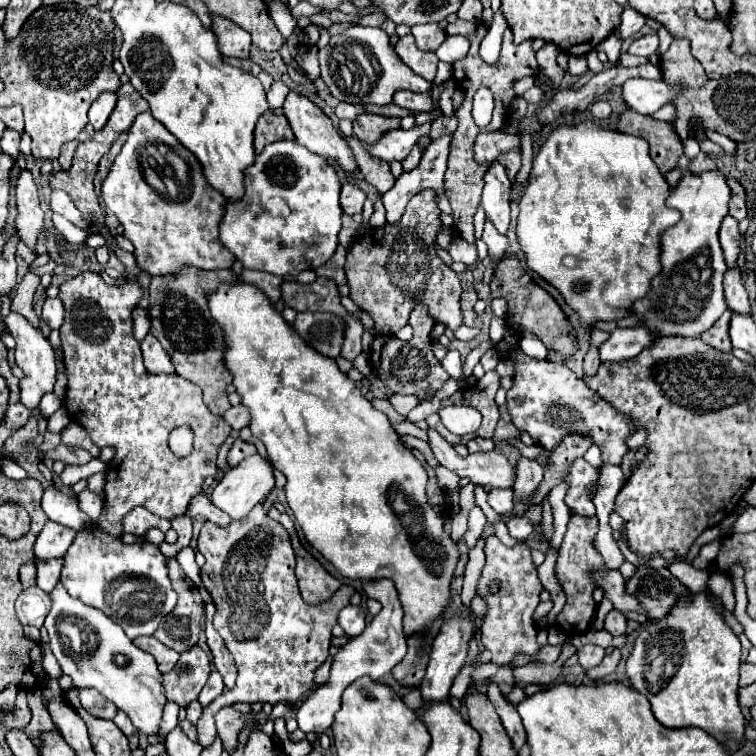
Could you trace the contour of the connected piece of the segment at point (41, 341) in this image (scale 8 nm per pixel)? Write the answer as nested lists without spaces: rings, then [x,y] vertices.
[[[11,311],[7,315],[7,327],[9,327],[9,333],[13,335],[13,339],[17,341],[17,351],[15,351],[15,361],[17,365],[23,369],[25,377],[21,379],[21,403],[27,407],[27,409],[33,409],[39,405],[39,399],[45,395],[45,393],[51,393],[53,391],[53,385],[55,385],[55,357],[53,357],[53,349],[49,345],[49,341],[45,339],[45,335],[41,333],[41,329],[33,327],[23,315]]]

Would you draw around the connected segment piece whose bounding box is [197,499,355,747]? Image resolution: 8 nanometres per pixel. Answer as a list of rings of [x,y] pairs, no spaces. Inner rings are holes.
[[[265,499],[253,507],[253,511],[243,521],[231,521],[227,527],[219,527],[211,521],[203,523],[203,529],[197,539],[197,547],[205,557],[205,565],[201,569],[201,579],[215,603],[215,617],[213,627],[215,631],[225,639],[227,649],[231,651],[235,665],[237,665],[237,683],[233,689],[225,691],[221,697],[217,697],[213,703],[209,703],[203,709],[201,719],[197,721],[197,733],[199,743],[203,747],[209,747],[215,739],[215,713],[221,707],[227,707],[231,703],[285,703],[291,709],[295,709],[313,689],[317,687],[313,677],[315,671],[325,663],[329,657],[331,647],[331,627],[337,623],[337,615],[343,607],[349,605],[349,597],[355,593],[351,585],[341,585],[341,589],[327,601],[319,605],[307,605],[303,603],[297,579],[295,579],[295,553],[289,541],[287,531],[283,525],[275,523],[271,517],[267,517],[263,509]]]

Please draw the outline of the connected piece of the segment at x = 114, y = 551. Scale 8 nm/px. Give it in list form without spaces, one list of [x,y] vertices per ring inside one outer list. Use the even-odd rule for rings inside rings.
[[[87,527],[77,533],[63,561],[61,583],[67,593],[115,619],[129,639],[153,635],[159,621],[177,603],[177,595],[167,573],[167,559],[153,543],[145,541],[127,545],[99,527]]]

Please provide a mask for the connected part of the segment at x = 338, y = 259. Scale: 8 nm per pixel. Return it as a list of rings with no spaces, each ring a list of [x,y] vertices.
[[[339,245],[337,251],[335,251],[335,255],[333,255],[325,265],[321,265],[319,269],[315,269],[315,273],[317,273],[319,277],[325,275],[325,277],[333,279],[337,285],[345,285],[345,283],[347,283],[347,279],[345,279],[345,271],[343,271],[345,255],[347,255],[347,249]]]

